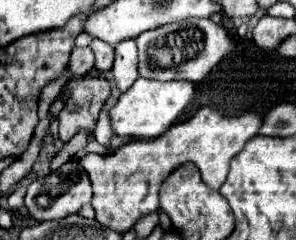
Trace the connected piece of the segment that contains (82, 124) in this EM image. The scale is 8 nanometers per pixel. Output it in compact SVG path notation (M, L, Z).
M73 78L69 86L71 98L57 116L61 142L69 142L79 130L93 132L99 112L111 96L109 82L103 78Z

